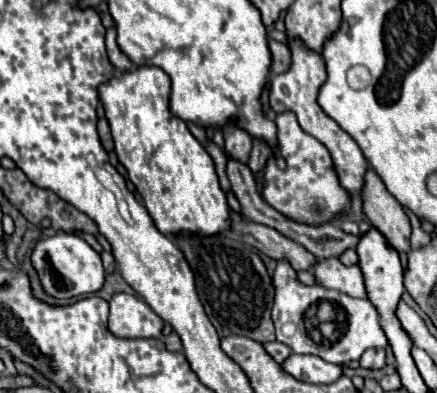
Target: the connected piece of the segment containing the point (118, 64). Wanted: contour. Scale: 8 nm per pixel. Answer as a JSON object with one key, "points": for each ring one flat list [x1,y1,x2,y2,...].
{"points":[[110,27,106,31,106,49,108,49,108,57,116,69,120,69,120,71,132,69,132,61,122,53,122,49,116,43,116,29,114,27]]}

